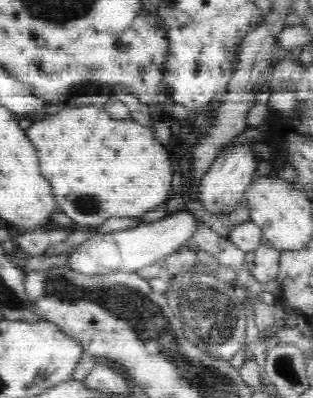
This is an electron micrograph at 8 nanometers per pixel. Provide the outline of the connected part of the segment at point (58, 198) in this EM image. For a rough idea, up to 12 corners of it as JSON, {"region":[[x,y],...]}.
{"region":[[69,105],[27,130],[62,213],[92,228],[172,195],[176,146]]}

